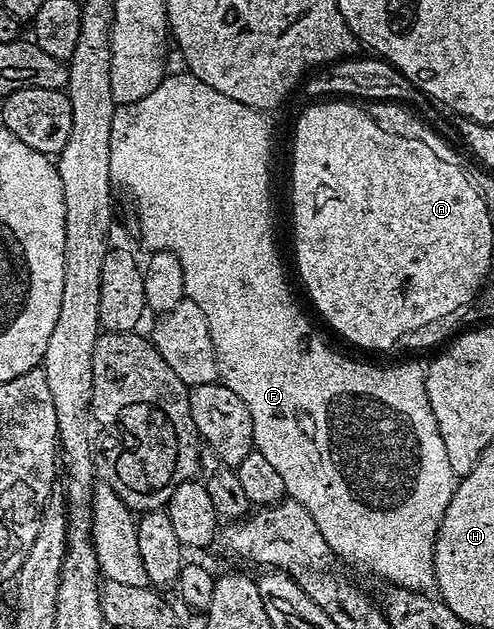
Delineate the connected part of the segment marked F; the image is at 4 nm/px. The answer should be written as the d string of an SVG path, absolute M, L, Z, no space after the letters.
M167 74L162 83L156 85L156 89L152 89L152 93L148 93L148 97L141 97L140 100L126 106L115 106L112 117L112 141L110 142L110 182L114 184L115 188L122 190L123 187L134 198L134 211L138 214L138 235L142 238L143 245L147 247L147 252L171 251L180 261L180 269L184 269L186 298L196 301L196 305L200 305L200 309L204 309L204 317L208 317L208 329L212 333L212 345L216 349L218 378L226 384L228 389L232 389L232 393L236 393L236 397L240 397L240 401L244 401L244 405L248 405L248 413L252 417L254 450L264 453L264 458L279 471L280 477L284 480L287 496L296 500L300 505L304 505L304 509L308 509L308 513L312 513L312 521L316 521L316 525L320 525L320 533L324 533L324 541L328 541L328 545L334 550L339 560L345 561L347 564L349 564L348 562L359 563L360 566L367 567L372 574L387 579L387 584L395 587L406 587L409 591L423 593L433 592L436 587L434 582L434 546L436 545L438 530L446 516L448 501L452 501L456 476L452 473L452 465L448 465L448 452L444 449L444 440L440 438L440 429L436 425L436 417L432 413L432 405L428 401L426 367L418 363L398 363L395 367L377 367L374 363L361 363L358 359L349 359L348 356L333 351L320 336L314 335L313 325L302 316L302 311L298 308L298 303L294 300L289 285L286 284L286 271L281 267L282 259L278 256L277 245L274 244L274 219L270 216L270 127L266 124L267 116L261 111L254 110L253 107L240 105L240 101L232 101L232 97L224 97L224 93L216 93L216 89L212 89L212 85L204 85L204 81L200 81L195 75L181 74Z

